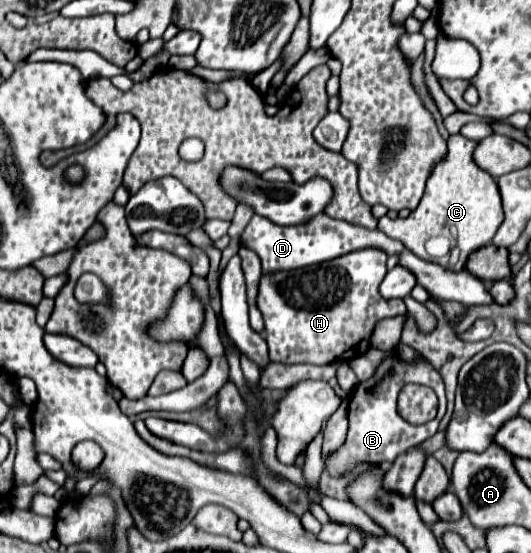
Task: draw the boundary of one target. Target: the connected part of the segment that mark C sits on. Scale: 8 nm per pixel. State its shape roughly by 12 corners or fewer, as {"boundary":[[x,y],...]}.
{"boundary":[[449,136],[419,208],[377,228],[455,272],[505,218],[477,140]]}

